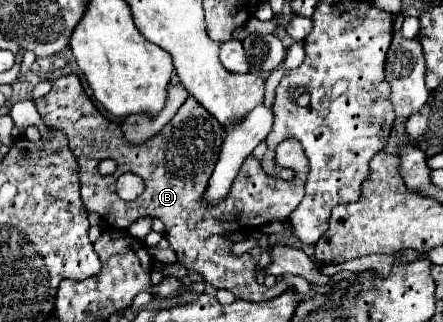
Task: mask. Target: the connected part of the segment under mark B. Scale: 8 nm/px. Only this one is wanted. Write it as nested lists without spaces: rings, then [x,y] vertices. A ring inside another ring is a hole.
[[[63,75],[55,79],[51,91],[35,99],[35,107],[47,127],[57,127],[67,135],[71,151],[79,163],[83,207],[87,211],[99,213],[109,227],[127,229],[133,221],[145,215],[161,219],[165,223],[171,249],[177,255],[177,263],[189,271],[199,273],[215,289],[229,289],[237,299],[269,301],[289,289],[289,285],[283,281],[273,287],[261,285],[255,273],[255,259],[251,255],[233,255],[233,241],[227,237],[227,233],[249,233],[251,223],[265,225],[275,219],[285,221],[299,205],[303,199],[303,181],[307,175],[307,159],[303,157],[299,141],[287,141],[287,145],[291,145],[291,159],[303,159],[303,165],[289,165],[297,169],[291,181],[267,175],[261,163],[249,155],[243,161],[229,189],[229,195],[221,203],[205,205],[203,197],[221,151],[225,129],[193,97],[189,97],[179,107],[175,117],[143,145],[127,145],[121,135],[109,137],[109,119],[105,119],[95,109],[91,99],[81,89],[77,75]],[[101,159],[113,159],[117,163],[117,171],[105,177],[93,171],[93,161]],[[121,173],[135,173],[145,181],[145,191],[135,201],[127,203],[117,197],[115,181]]]

